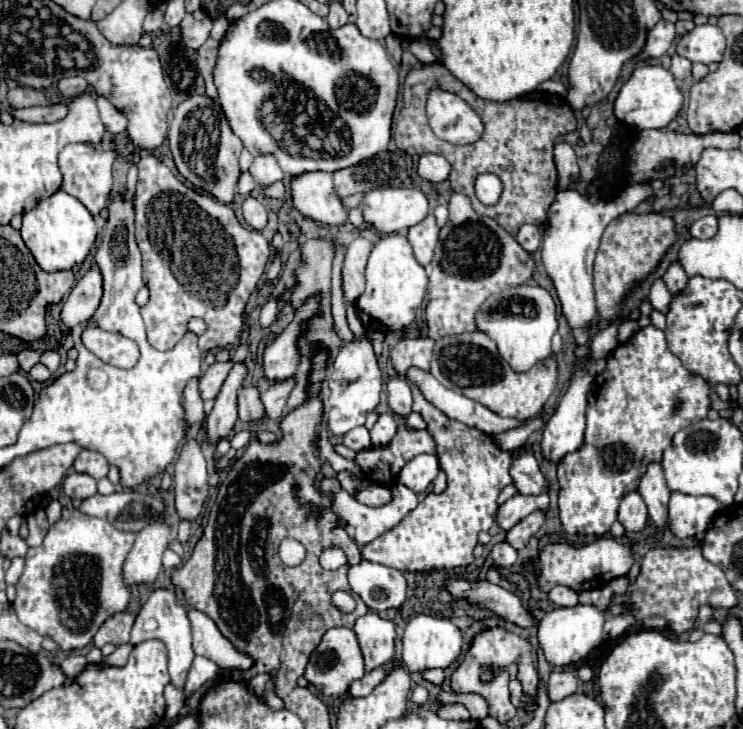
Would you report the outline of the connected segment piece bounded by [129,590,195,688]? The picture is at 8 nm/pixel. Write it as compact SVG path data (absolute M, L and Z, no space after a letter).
M153 590L149 600L145 602L145 608L141 608L141 612L137 614L129 644L139 644L149 638L161 638L161 642L173 654L173 662L169 662L171 684L175 684L177 688L183 688L185 680L187 680L187 672L195 658L195 652L191 648L191 626L189 626L189 618L187 618L187 610L177 602L177 596L173 590Z

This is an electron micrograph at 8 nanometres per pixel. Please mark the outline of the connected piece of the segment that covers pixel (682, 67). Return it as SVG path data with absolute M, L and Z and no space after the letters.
M673 56L671 60L671 72L677 80L685 80L691 76L691 62L681 58L681 56Z

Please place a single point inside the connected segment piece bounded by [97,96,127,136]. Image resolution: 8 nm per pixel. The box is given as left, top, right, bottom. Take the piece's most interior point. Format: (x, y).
(115, 122)

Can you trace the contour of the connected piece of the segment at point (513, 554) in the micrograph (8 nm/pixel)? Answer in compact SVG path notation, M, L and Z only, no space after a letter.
M497 542L491 548L491 558L495 566L513 566L517 560L517 550L509 542Z

